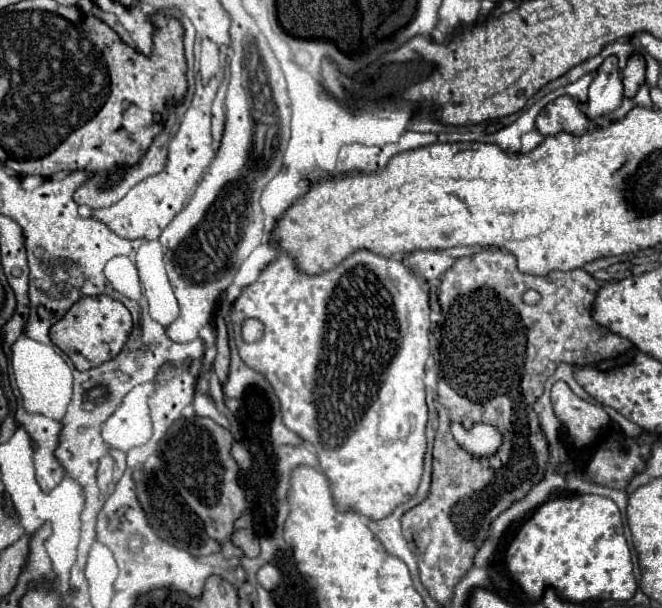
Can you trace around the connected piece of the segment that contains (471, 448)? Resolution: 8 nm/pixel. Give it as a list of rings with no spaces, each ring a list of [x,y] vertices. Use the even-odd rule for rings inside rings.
[[[451,422],[451,434],[455,442],[475,458],[491,456],[503,442],[501,432],[491,424],[473,424],[471,428],[463,428],[459,422]]]

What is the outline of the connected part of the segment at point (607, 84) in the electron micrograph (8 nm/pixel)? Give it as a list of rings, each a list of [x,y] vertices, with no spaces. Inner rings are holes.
[[[609,56],[597,70],[589,86],[587,118],[605,118],[611,110],[617,110],[623,100],[623,84],[617,68],[617,58]]]

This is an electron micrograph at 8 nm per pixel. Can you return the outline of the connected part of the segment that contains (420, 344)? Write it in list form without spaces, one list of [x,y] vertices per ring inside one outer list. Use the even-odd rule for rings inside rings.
[[[357,250],[333,270],[311,276],[311,274],[301,272],[289,254],[281,254],[261,272],[259,280],[247,286],[241,292],[241,296],[233,302],[231,322],[233,322],[235,344],[237,344],[241,360],[249,364],[251,368],[255,368],[257,372],[261,372],[269,380],[269,384],[273,384],[273,390],[277,392],[277,398],[281,400],[285,426],[315,446],[319,462],[321,462],[321,472],[333,482],[333,496],[335,496],[335,504],[339,510],[353,508],[359,514],[377,520],[377,516],[387,516],[389,512],[393,512],[393,508],[397,508],[397,504],[403,504],[405,500],[409,500],[409,496],[413,496],[413,492],[417,492],[417,484],[423,472],[425,446],[427,446],[427,440],[425,440],[427,404],[425,404],[423,378],[425,378],[425,360],[429,358],[429,296],[425,292],[423,282],[419,284],[419,280],[409,272],[409,268],[405,268],[403,262],[377,256],[369,250]],[[247,318],[255,318],[265,326],[263,338],[253,344],[243,342],[241,338],[241,326]]]

